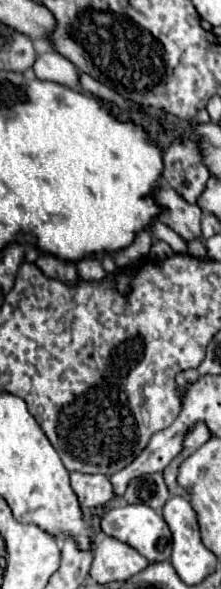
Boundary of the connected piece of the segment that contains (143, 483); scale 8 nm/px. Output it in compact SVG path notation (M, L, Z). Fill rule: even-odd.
M151 473L151 475L131 479L125 489L127 503L145 503L155 511L161 509L167 499L169 499L169 491L165 487L161 473Z

